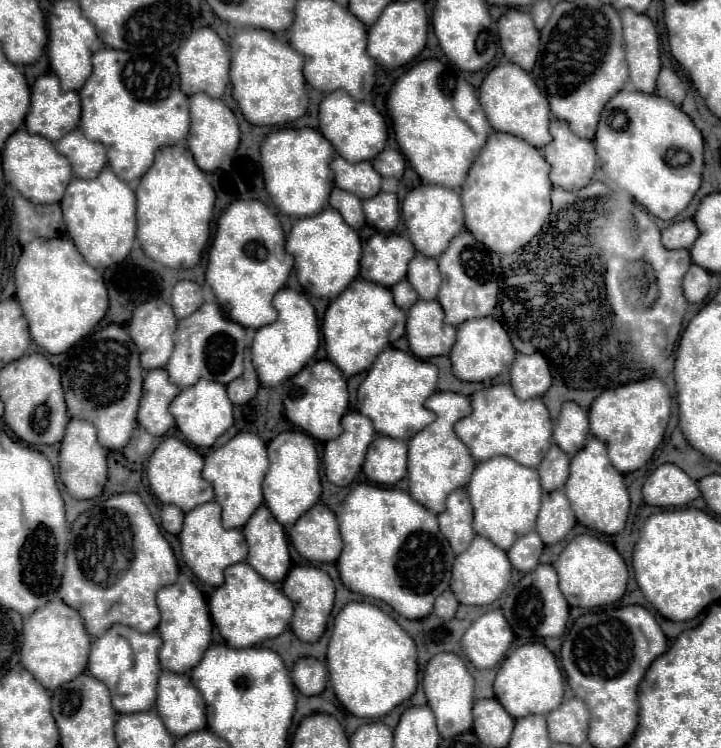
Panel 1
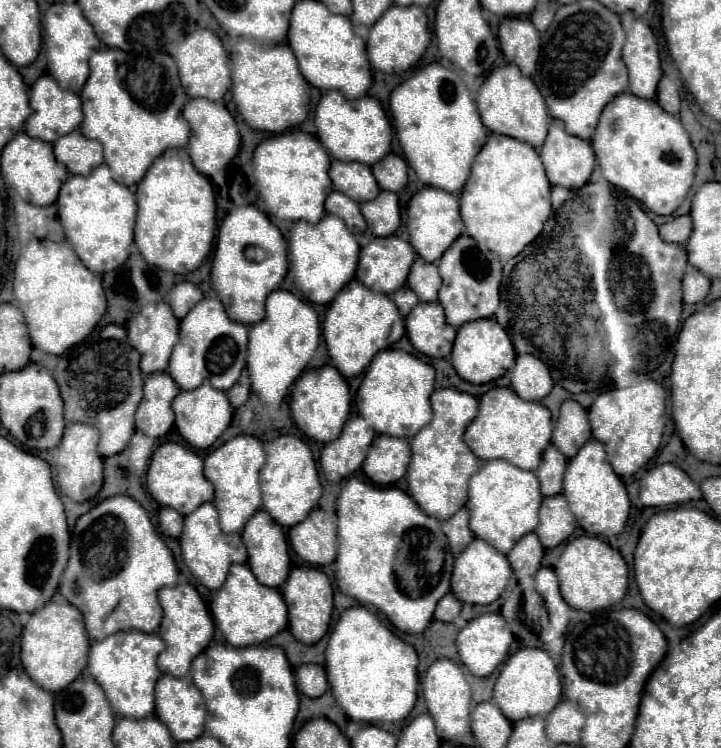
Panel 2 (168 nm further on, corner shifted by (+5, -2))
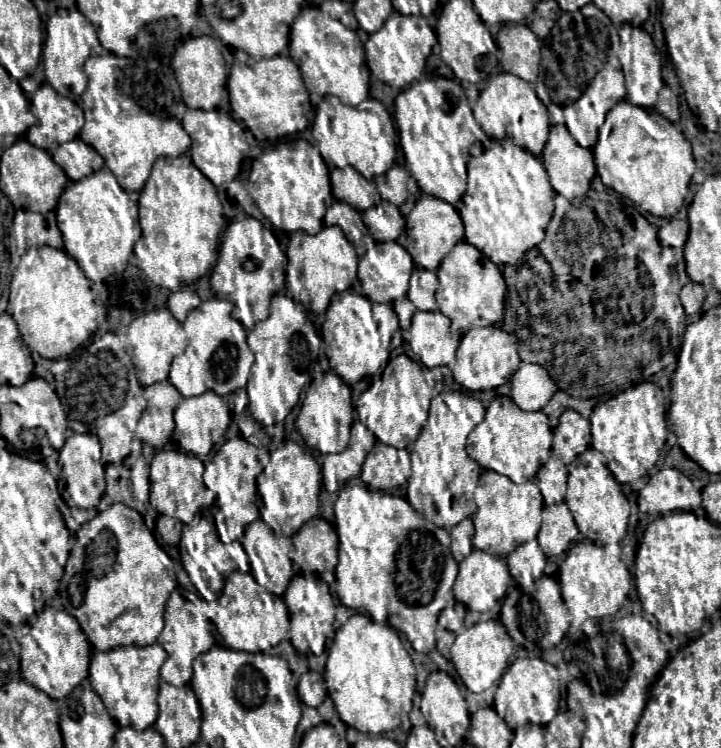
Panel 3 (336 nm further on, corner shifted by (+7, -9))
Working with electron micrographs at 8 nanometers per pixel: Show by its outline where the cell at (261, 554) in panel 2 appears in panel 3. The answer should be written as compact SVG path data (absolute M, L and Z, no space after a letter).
M254 521L248 525L244 537L244 547L254 547L258 557L264 563L264 569L268 573L270 583L264 587L268 593L282 597L284 589L293 577L292 563L290 560L291 539L274 533L264 521Z

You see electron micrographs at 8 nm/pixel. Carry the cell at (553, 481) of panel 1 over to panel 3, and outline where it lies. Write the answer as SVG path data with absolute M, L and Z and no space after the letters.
M550 459L538 471L538 487L546 505L554 505L564 501L568 471L558 459Z

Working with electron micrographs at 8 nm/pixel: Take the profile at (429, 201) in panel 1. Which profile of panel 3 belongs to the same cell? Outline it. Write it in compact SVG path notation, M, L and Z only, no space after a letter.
M424 197L416 202L412 213L408 215L410 219L410 251L412 257L416 261L416 265L436 271L444 259L444 255L448 251L452 251L460 241L464 241L464 227L462 227L462 219L456 213L456 209L452 205L448 205L442 199L434 199L434 197Z

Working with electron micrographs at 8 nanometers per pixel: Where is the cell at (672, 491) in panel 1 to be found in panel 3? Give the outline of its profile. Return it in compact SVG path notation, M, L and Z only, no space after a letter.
M664 467L652 475L638 495L640 511L650 515L668 511L694 511L701 507L701 503L701 491L672 467Z

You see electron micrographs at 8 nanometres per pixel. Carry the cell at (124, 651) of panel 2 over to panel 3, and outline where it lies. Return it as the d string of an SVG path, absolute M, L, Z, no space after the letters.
M160 645L148 647L124 647L108 653L96 651L90 661L90 681L94 691L100 693L104 707L120 727L148 729L158 717L156 693L160 687L160 667L166 661L166 651Z

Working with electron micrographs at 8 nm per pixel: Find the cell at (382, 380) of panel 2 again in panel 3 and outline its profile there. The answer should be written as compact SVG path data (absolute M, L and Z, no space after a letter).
M398 355L388 361L388 365L378 373L368 391L358 397L356 411L360 421L376 435L376 441L392 445L396 449L406 449L416 441L420 429L424 429L432 395L434 381L428 371L408 355Z

